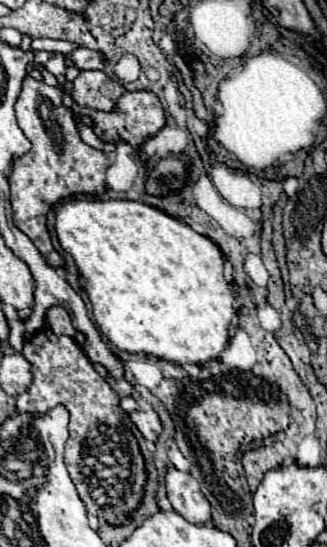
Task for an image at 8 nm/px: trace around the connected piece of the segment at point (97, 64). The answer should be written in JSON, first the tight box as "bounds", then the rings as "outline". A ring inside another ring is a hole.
{"bounds":[70,46,106,70],"outline":[[[84,46],[78,48],[76,52],[72,52],[70,58],[74,60],[74,64],[76,64],[80,70],[104,70],[104,64],[106,64],[104,54],[100,54],[98,50],[84,48]]]}

